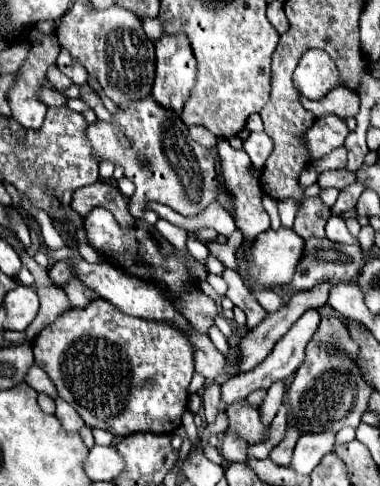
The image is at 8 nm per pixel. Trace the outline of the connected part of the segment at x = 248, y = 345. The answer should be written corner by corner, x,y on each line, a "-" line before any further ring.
323,281
323,283
315,285
315,287
309,289
309,291
295,293
279,311
271,313
257,329
249,331
249,333
243,337
241,345
239,345
241,351
239,351
239,365
237,365
237,371
245,373
245,371
251,371
253,367
257,367
257,365
269,355
269,351
273,349
273,345
275,345
275,343
289,331
289,327
301,317
301,313
305,313
307,309
317,309
317,307
321,307
321,305
327,301
327,295
329,295
329,291
331,291
333,285
335,285
335,283
331,283
331,281

